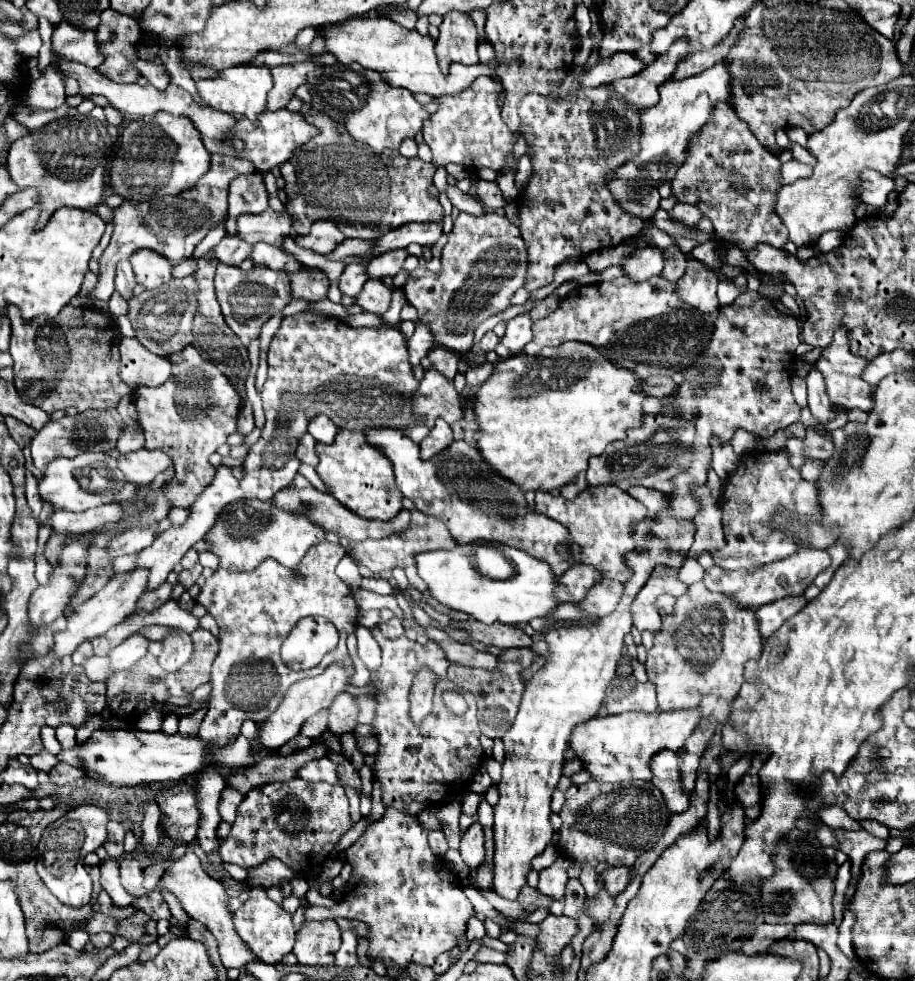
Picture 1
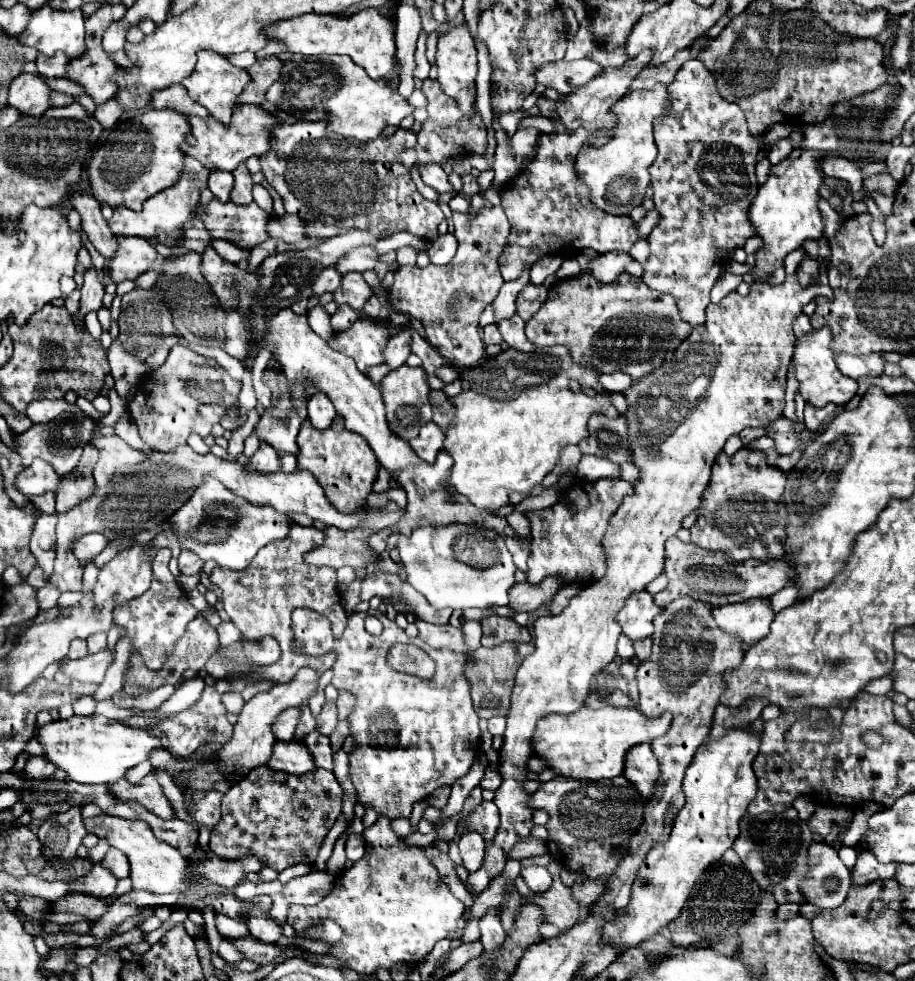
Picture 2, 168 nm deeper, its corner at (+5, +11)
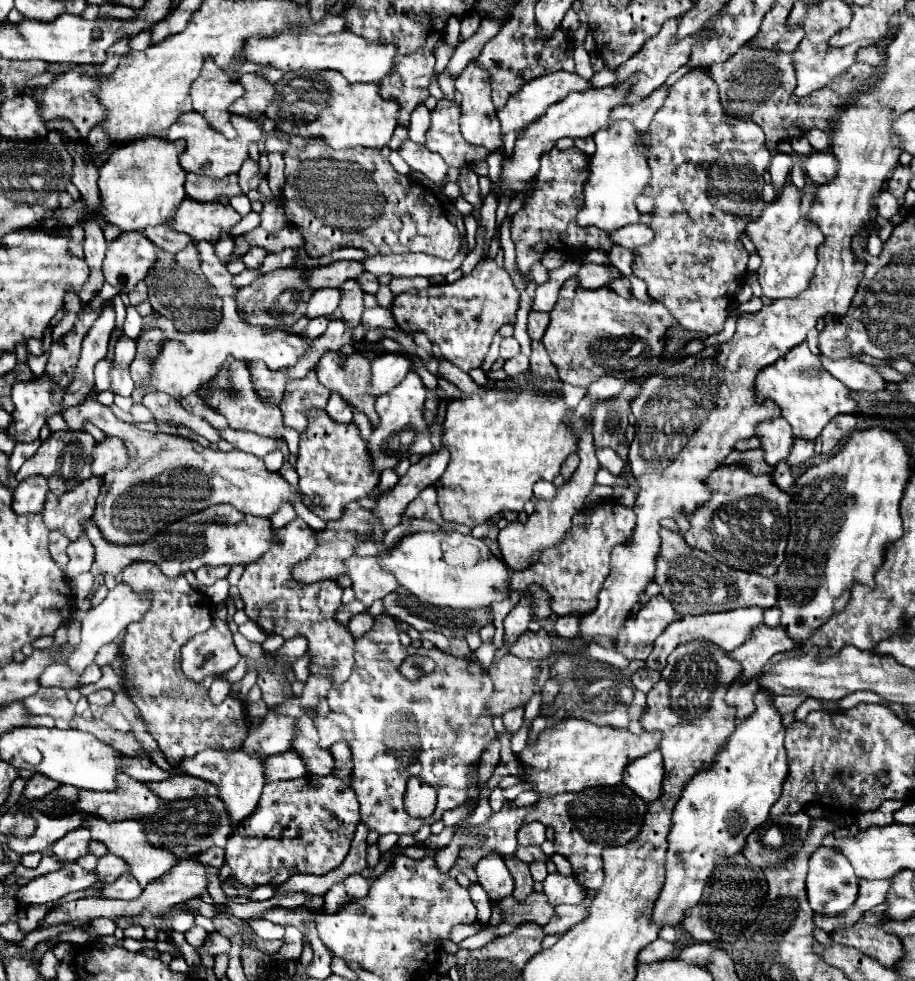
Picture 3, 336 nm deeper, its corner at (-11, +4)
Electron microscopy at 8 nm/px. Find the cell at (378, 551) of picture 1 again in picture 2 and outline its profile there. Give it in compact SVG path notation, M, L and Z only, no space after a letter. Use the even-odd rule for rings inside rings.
M324 528L324 544L310 550L304 560L314 566L330 566L330 568L360 568L360 564L368 566L378 560L372 554L370 546L364 538L370 536L370 530L340 530L340 528Z

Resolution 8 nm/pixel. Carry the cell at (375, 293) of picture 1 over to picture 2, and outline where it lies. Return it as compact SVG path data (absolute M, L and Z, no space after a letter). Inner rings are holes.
M348 272L348 274L342 276L340 288L338 288L332 296L334 296L334 302L336 302L338 306L346 304L346 306L350 306L352 310L358 312L358 310L362 310L364 302L372 296L372 290L370 290L368 284L364 282L362 274L358 274L358 272Z

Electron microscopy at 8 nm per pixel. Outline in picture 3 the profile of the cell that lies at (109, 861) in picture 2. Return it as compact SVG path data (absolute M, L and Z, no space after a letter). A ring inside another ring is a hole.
M108 853L108 855L104 855L104 857L98 859L96 871L98 871L98 879L100 879L100 881L112 883L112 881L116 881L122 873L128 871L128 863L124 863L124 859Z

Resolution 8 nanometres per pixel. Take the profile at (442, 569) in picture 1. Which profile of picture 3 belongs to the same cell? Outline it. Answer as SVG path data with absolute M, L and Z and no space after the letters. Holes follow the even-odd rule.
M458 531L408 535L392 555L380 561L380 565L392 571L404 589L436 607L484 609L510 597L510 569L506 563L490 553L484 539Z

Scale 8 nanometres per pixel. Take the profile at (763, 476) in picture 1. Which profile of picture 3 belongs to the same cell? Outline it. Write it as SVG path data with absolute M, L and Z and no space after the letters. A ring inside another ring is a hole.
M742 463L720 467L708 477L708 485L714 497L690 517L692 529L684 533L686 543L722 559L734 569L772 577L786 555L790 531L788 505L792 497L774 483L772 475L754 475Z

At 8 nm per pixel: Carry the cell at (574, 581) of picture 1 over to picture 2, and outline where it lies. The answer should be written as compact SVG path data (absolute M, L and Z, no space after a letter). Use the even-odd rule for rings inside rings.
M544 580L544 584L532 586L528 582L520 582L514 584L510 594L510 602L508 608L516 614L516 612L532 612L536 610L540 604L546 604L554 598L554 594L562 588L564 584L560 584L560 580Z

